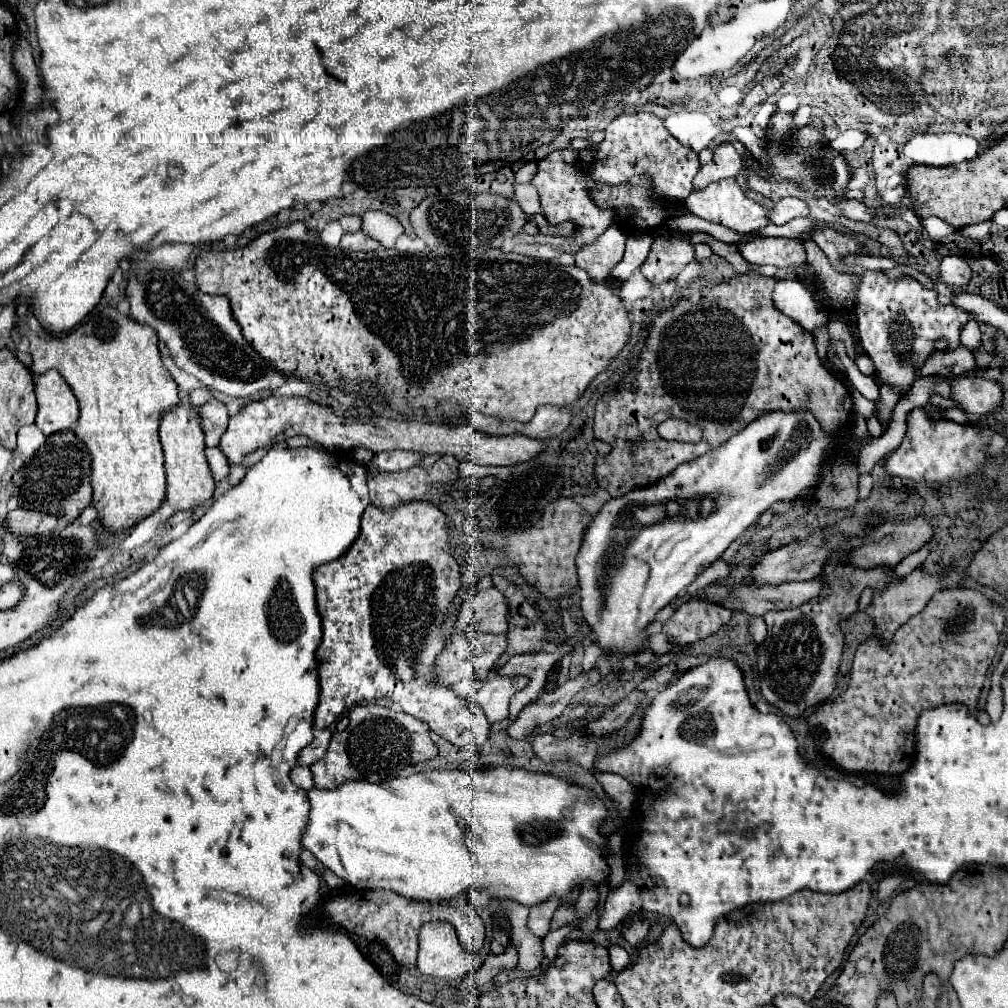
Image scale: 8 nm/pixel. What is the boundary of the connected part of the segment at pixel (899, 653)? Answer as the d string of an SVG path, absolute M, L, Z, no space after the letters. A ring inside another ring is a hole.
M959 588L937 592L921 614L897 628L889 644L881 644L879 636L871 634L859 644L851 666L847 688L851 688L855 696L839 694L807 718L809 726L827 730L823 754L845 772L899 776L913 764L913 732L923 710L961 702L973 716L987 724L989 716L985 710L979 710L977 700L1003 628L1003 606L991 602L977 590ZM883 704L895 704L895 716L883 716Z

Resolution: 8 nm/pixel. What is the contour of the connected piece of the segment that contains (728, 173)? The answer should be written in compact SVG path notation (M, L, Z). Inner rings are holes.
M731 142L719 144L713 150L713 158L701 166L699 174L693 180L695 188L705 188L707 184L723 178L737 178L739 168L743 168L743 158Z

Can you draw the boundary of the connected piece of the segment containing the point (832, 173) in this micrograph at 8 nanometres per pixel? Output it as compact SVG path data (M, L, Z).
M775 112L771 116L771 126L767 128L769 142L763 146L763 156L745 156L745 170L749 176L749 188L757 190L763 196L771 196L775 182L769 180L769 176L789 180L797 184L801 190L809 192L815 198L825 198L831 204L837 202L839 196L847 192L847 184L851 180L847 160L837 150L829 148L827 142L823 142L823 122L821 118L813 118L811 124L797 128L793 126L793 114L791 112Z

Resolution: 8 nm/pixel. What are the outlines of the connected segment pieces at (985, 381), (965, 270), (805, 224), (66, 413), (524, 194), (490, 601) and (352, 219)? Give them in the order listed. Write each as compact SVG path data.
M957 378L953 380L953 394L967 414L985 416L999 408L1003 402L1003 388L989 378Z
M946 256L939 267L939 280L947 285L964 287L971 278L969 264L959 256Z
M795 218L783 226L769 224L767 228L759 230L759 236L785 236L785 238L803 238L809 230L817 228L817 222L811 218Z
M49 370L35 378L37 418L35 426L47 436L59 430L69 430L79 418L77 398L57 370Z
M517 184L513 198L515 198L515 202L519 202L519 206L523 208L525 214L529 214L529 216L531 214L543 214L541 204L539 204L539 194L531 184L525 184L525 186Z
M487 588L475 592L469 600L463 602L455 626L461 632L475 634L503 634L509 628L509 602L501 590Z
M343 216L339 218L339 224L345 232L357 232L361 228L361 216Z

